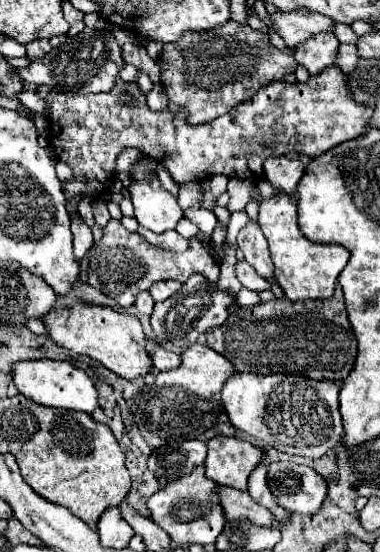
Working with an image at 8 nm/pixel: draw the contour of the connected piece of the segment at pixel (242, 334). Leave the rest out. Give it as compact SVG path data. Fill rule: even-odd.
M341 286L335 288L335 294L327 300L289 300L277 298L269 302L259 302L251 308L237 308L223 326L211 328L205 332L209 348L225 356L237 372L255 372L255 374L303 374L313 380L343 380L355 362L357 340L351 332L351 324L345 312L345 300ZM315 324L325 324L325 330L315 330Z

